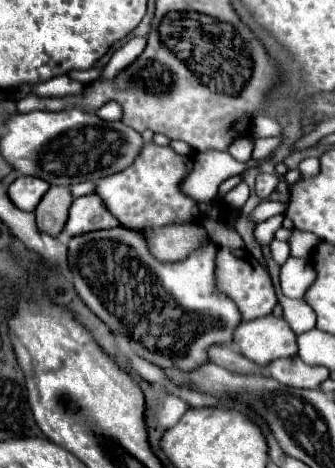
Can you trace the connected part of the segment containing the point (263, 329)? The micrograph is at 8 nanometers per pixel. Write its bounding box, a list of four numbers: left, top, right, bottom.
[232,315,298,367]

